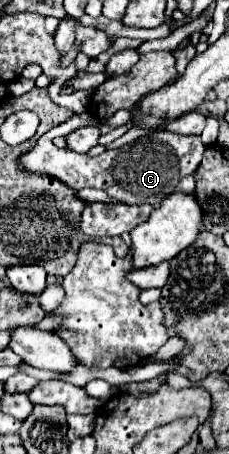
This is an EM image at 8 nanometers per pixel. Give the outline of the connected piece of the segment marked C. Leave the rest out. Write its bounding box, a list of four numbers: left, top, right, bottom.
[18,112,206,207]

